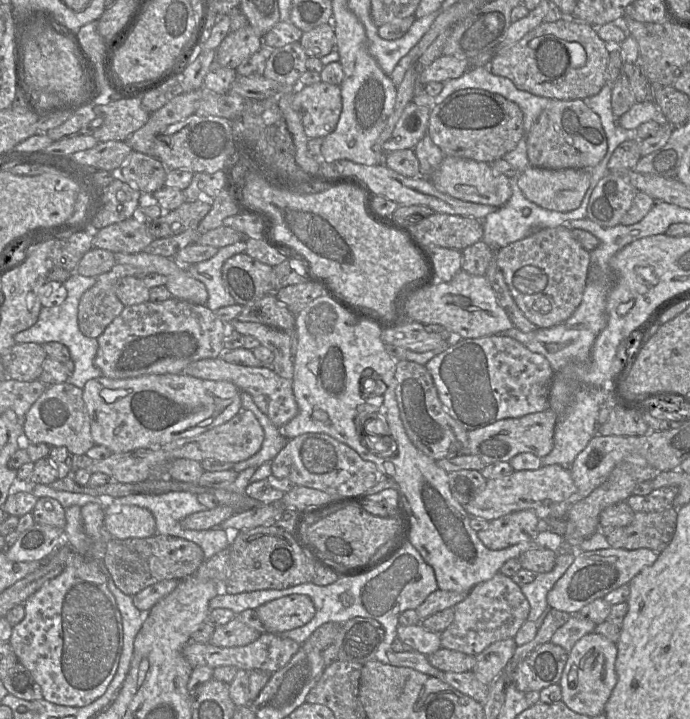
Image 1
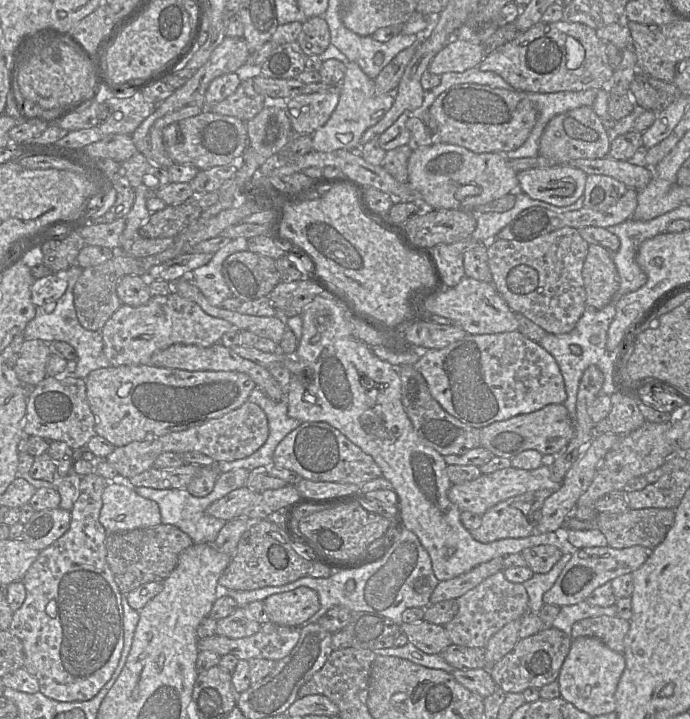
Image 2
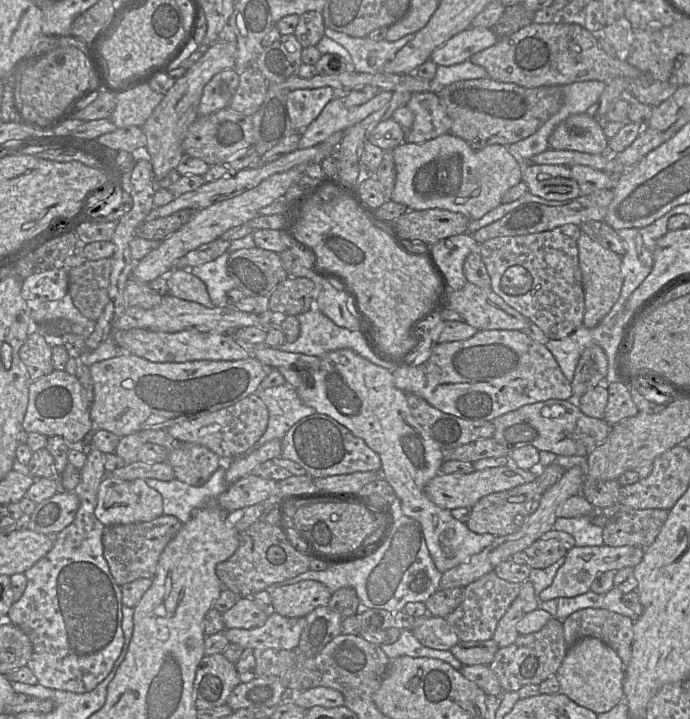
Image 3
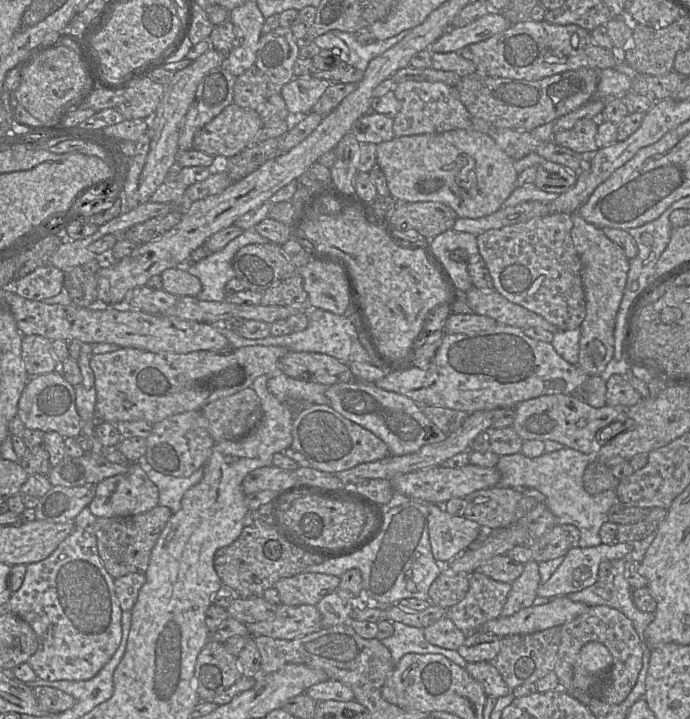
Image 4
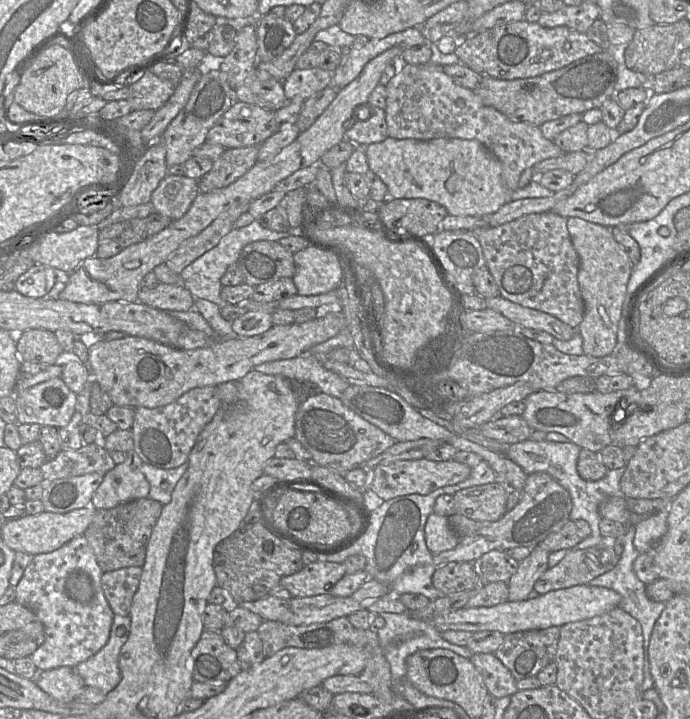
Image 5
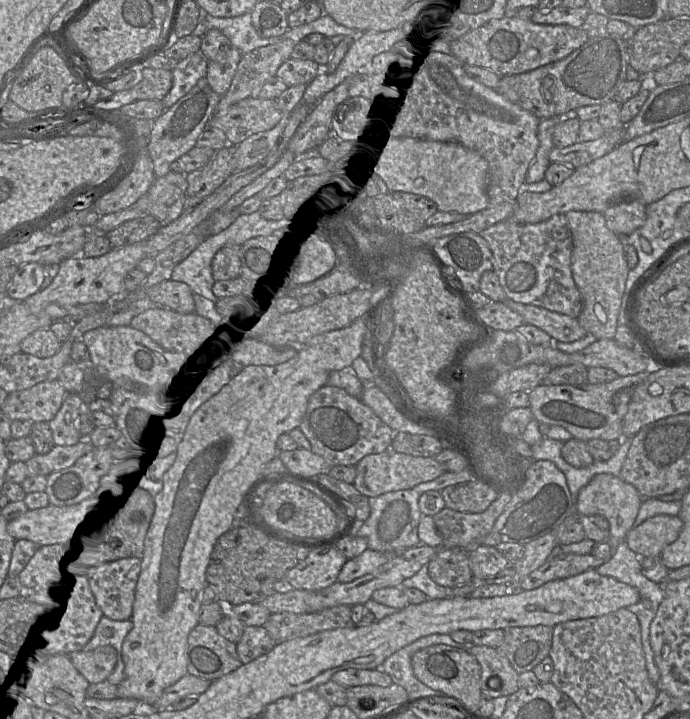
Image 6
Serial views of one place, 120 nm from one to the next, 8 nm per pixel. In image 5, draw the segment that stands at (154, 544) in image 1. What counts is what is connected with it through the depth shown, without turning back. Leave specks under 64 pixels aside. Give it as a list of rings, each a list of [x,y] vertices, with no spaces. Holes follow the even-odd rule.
[[[148,497],[125,502],[111,509],[96,511],[91,524],[83,535],[103,572],[131,566],[142,568],[147,545],[162,508],[163,505],[160,502]]]

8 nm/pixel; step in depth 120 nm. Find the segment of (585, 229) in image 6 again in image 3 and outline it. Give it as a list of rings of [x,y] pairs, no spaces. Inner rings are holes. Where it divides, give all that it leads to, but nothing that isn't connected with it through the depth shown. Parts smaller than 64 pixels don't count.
[[[581,232],[577,240],[581,279],[584,289],[583,325],[593,328],[609,313],[620,296],[623,285],[622,257]],[[598,345],[587,347],[580,356],[571,382],[573,400],[599,385],[608,372],[608,360],[604,350]]]

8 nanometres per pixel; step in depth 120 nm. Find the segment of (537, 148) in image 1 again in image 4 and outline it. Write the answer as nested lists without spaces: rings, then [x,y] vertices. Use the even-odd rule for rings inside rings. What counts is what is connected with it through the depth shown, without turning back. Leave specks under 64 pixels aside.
[[[586,120],[569,130],[556,132],[553,140],[560,146],[591,157],[599,149],[596,143],[597,128],[592,120]]]

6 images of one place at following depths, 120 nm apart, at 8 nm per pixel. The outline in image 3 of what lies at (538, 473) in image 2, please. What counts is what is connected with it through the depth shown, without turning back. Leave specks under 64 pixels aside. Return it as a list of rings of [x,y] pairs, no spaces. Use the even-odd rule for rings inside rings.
[[[508,457],[508,464],[506,466],[498,466],[494,468],[488,468],[484,470],[475,470],[469,474],[442,474],[439,473],[436,475],[432,480],[430,480],[427,485],[425,486],[425,492],[430,498],[430,500],[435,503],[437,506],[447,509],[453,510],[455,508],[471,508],[474,506],[481,498],[496,492],[501,492],[505,490],[510,490],[514,487],[533,482],[537,476],[529,471],[523,470],[516,466],[516,464],[512,461],[509,462]]]

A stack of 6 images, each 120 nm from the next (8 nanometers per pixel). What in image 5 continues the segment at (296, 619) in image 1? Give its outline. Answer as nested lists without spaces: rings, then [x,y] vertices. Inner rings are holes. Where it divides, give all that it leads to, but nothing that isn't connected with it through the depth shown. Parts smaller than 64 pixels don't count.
[[[318,560],[305,565],[297,573],[282,577],[279,584],[287,589],[293,598],[304,598],[330,593],[334,585],[345,575],[345,564]]]

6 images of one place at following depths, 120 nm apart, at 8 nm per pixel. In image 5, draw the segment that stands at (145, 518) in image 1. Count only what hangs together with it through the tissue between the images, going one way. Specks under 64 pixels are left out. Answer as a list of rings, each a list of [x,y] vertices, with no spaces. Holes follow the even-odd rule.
[[[135,450],[126,453],[126,460],[104,475],[91,505],[96,510],[111,509],[125,502],[148,498],[150,485],[141,472],[142,464]]]

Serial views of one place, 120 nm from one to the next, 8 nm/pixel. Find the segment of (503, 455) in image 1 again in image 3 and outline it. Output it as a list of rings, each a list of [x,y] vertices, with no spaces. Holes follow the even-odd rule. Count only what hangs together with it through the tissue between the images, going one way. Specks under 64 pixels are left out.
[[[549,399],[524,405],[492,420],[493,438],[508,453],[524,447],[534,446],[539,451],[548,451],[557,456],[587,457],[597,446],[604,443],[612,427],[604,419],[586,416],[576,401]]]

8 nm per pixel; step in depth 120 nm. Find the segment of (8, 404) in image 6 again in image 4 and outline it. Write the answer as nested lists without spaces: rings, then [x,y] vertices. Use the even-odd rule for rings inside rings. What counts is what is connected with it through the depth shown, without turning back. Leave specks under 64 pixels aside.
[[[60,371],[30,376],[18,402],[18,416],[28,429],[55,431],[64,438],[76,438],[81,432],[81,419],[75,403],[75,388]]]

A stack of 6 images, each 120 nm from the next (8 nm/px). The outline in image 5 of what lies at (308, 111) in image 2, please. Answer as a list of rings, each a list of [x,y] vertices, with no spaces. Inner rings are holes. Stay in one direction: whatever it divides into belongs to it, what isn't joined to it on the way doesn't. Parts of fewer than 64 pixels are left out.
[[[319,67],[311,69],[294,69],[283,80],[283,87],[287,101],[293,99],[306,100],[324,90],[332,81],[332,72]]]

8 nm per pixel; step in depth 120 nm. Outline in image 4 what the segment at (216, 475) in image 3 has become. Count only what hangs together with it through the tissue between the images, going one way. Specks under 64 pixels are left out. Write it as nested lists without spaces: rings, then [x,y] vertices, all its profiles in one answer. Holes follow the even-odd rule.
[[[144,463],[142,467],[148,479],[158,488],[158,505],[168,507],[172,514],[180,509],[185,492],[199,483],[204,474],[204,468],[199,468],[189,477],[174,477],[153,470]]]

